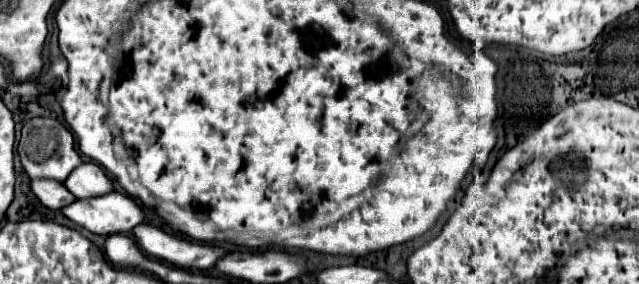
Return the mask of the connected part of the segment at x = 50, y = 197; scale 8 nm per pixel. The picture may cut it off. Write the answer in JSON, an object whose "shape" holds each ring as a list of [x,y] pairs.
{"shape":[[[33,179],[31,191],[37,195],[37,199],[45,207],[49,207],[53,211],[57,211],[57,209],[65,207],[67,203],[75,201],[75,197],[65,189],[65,185],[55,181],[55,179]]]}

